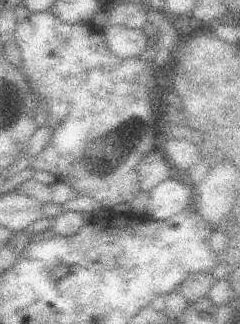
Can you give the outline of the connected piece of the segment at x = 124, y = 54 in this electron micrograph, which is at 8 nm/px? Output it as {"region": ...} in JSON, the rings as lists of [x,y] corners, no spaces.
{"region":[[[121,25],[100,28],[108,49],[119,58],[139,57],[147,48],[147,36],[142,28],[127,29]]]}

